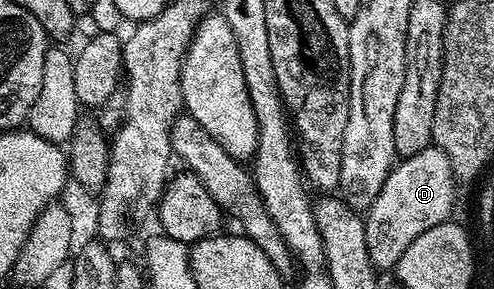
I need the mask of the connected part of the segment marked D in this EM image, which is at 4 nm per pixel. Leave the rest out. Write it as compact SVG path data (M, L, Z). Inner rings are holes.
M420 151L403 158L391 169L380 195L367 209L365 242L369 258L380 271L393 270L416 236L444 222L450 203L450 173L446 159L436 151Z

